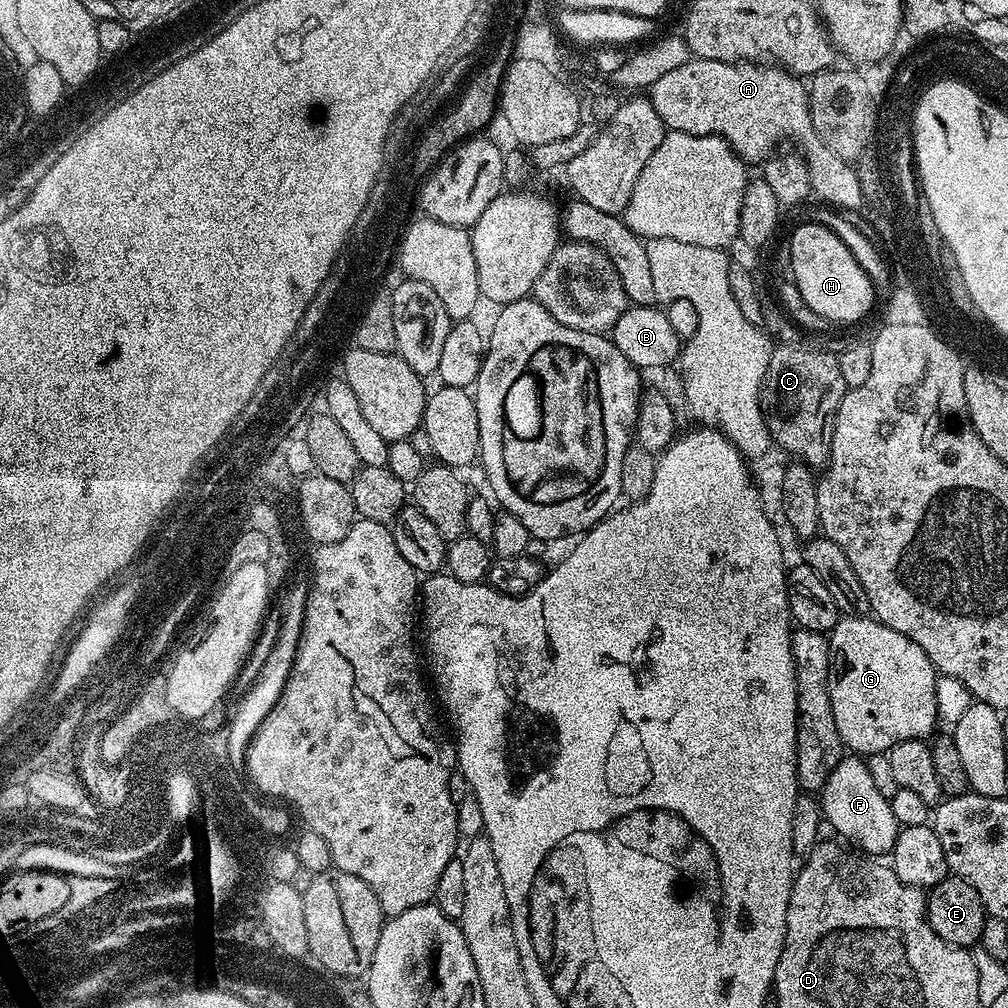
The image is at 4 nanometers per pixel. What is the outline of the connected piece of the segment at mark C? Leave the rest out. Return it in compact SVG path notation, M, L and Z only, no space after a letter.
M777 343L770 354L770 366L766 366L760 391L760 404L764 407L764 419L768 421L773 441L793 452L796 455L793 457L809 468L823 469L830 458L834 422L845 391L840 357L835 351Z

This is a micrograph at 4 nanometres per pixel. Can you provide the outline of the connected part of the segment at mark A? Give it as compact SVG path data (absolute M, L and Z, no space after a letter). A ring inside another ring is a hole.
M689 58L682 66L677 66L675 70L669 70L663 78L658 78L658 82L654 82L652 87L647 89L646 98L654 106L654 110L658 110L658 118L662 118L662 122L667 131L698 136L720 136L729 144L733 151L736 152L736 155L749 165L756 163L759 165L761 162L767 161L769 157L775 153L772 151L774 151L787 136L800 136L804 131L807 133L812 127L812 115L808 109L808 89L805 81L801 79L801 77L789 72L787 68L783 66L773 66L768 62L741 62L731 64L730 62L718 62L717 60Z

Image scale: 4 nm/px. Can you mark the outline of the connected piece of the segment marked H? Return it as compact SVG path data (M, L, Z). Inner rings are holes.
M796 224L792 241L786 245L790 275L804 305L813 317L833 320L836 324L852 324L874 308L874 293L870 278L842 242L842 238L823 225Z

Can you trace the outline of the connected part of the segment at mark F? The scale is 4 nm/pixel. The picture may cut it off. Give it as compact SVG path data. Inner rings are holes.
M845 755L834 766L834 770L827 782L824 783L818 799L823 819L830 822L832 831L837 837L845 836L845 838L840 838L847 841L849 845L857 844L857 846L852 846L872 858L883 857L883 852L884 855L891 853L901 827L894 818L891 799L883 796L878 791L878 786L874 786L874 778L870 778L868 765L859 755Z

